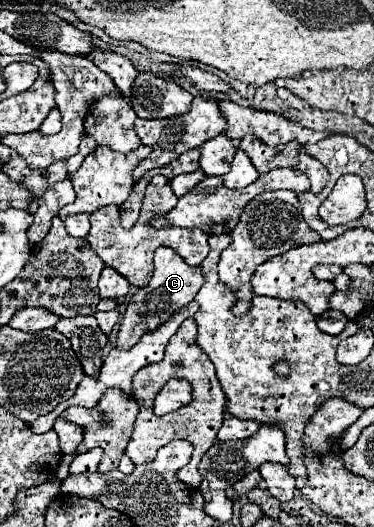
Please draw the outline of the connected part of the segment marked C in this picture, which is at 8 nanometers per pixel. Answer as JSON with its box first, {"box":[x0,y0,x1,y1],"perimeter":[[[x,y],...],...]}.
{"box":[117,246,203,350],"perimeter":[[[161,246],[155,252],[155,270],[153,270],[149,284],[139,288],[127,304],[127,310],[125,310],[125,316],[119,326],[119,334],[117,334],[117,348],[131,350],[141,340],[143,334],[157,330],[181,306],[189,304],[195,298],[195,292],[199,292],[201,284],[203,284],[203,276],[201,276],[199,266],[189,266],[173,248]]]}

